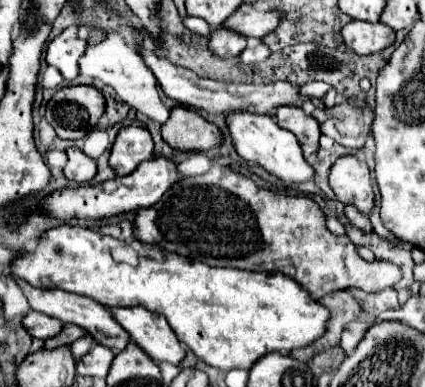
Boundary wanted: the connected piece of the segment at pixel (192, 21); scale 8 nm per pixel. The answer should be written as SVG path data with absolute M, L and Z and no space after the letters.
M184 17L182 19L182 23L184 23L184 27L186 29L190 29L192 33L196 33L196 35L210 35L210 25L204 21L204 19L198 19L198 17Z

